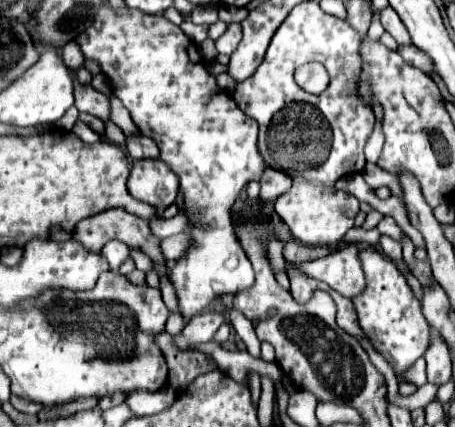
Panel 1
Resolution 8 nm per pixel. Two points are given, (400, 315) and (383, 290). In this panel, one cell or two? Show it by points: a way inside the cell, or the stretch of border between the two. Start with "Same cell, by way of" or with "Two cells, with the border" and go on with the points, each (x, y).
Same cell, by way of (393, 304)

